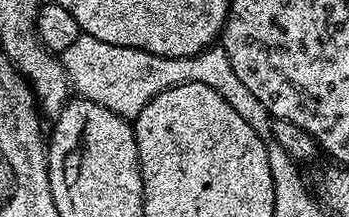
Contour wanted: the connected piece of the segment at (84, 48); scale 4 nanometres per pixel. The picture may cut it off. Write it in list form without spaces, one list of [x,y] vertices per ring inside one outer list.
[[[80,32],[77,41],[71,47],[65,48],[61,61],[70,89],[78,97],[93,100],[93,104],[101,104],[101,108],[109,108],[117,116],[133,120],[143,111],[145,104],[153,100],[161,92],[186,82],[200,82],[213,88],[257,132],[257,136],[264,140],[271,137],[272,116],[241,84],[237,72],[233,72],[233,64],[229,64],[229,56],[224,52],[222,45],[212,44],[200,54],[170,58],[169,56],[153,56],[153,52],[141,52],[137,48],[121,48],[117,44],[105,44],[105,40],[97,40],[97,36],[89,36]]]

